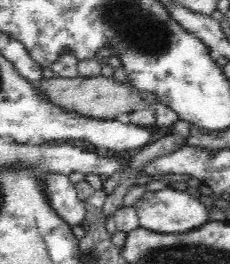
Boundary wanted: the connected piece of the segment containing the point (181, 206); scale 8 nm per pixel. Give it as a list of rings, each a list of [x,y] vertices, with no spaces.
[[[165,187],[159,191],[147,191],[133,206],[138,214],[139,226],[148,231],[167,235],[190,234],[209,222],[209,210],[198,198],[187,191]]]

